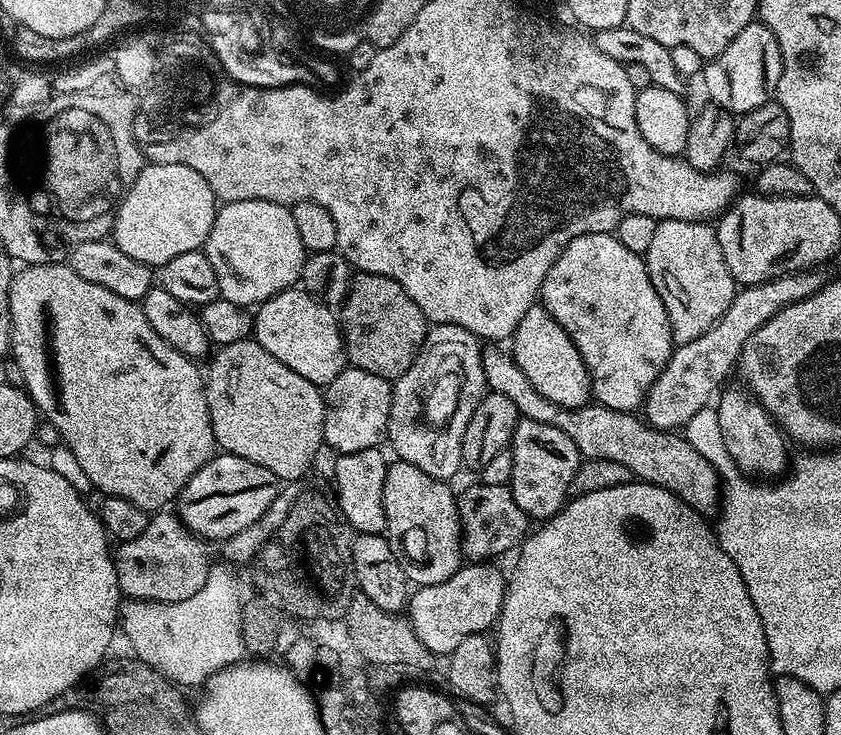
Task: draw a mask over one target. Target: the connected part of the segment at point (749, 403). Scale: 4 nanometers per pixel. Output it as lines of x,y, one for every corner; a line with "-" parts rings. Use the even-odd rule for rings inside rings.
725,387
715,401
716,421
722,434
722,442
726,442
728,457
736,461
741,472
752,478
780,478
789,471
789,445
779,424
772,415
762,407
759,400
747,387

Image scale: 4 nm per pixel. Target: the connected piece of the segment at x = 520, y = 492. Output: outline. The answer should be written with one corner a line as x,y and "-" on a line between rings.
521,419
516,423
516,429
511,442
514,470
510,485
514,494
514,502
522,506
522,510
533,521
543,522
560,511
569,499
570,478
582,463
582,457
574,442
562,434
554,426
546,426
546,422
534,422

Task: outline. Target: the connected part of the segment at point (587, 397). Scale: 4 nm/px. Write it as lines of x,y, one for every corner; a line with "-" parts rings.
533,306
526,314
526,318
522,318
522,322
518,322
518,330
510,338
511,344
512,361
519,366
522,374
526,374
530,386
534,386
534,390
538,390
538,394
542,394
542,398
554,402
559,408
581,408
582,405
593,399
592,383
588,377
586,366
582,362
582,354
578,354
574,342
566,334
566,330
562,330
559,322
543,306

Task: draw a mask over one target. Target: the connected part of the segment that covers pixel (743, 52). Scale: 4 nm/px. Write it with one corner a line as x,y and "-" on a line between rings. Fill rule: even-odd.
753,22
745,26
742,34
738,34
738,38
734,38
722,54
705,63
702,81
712,99
709,101
715,107
725,108
733,114
743,114
769,103
775,97
783,69
782,54
774,34
766,25

